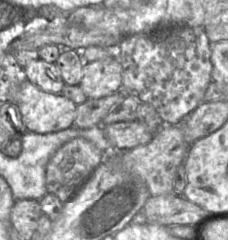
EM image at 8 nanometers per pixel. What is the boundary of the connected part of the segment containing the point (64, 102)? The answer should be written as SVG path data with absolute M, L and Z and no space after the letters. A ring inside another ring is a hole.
M26 79L17 91L17 108L27 131L47 134L72 127L77 105L60 93L41 90Z

